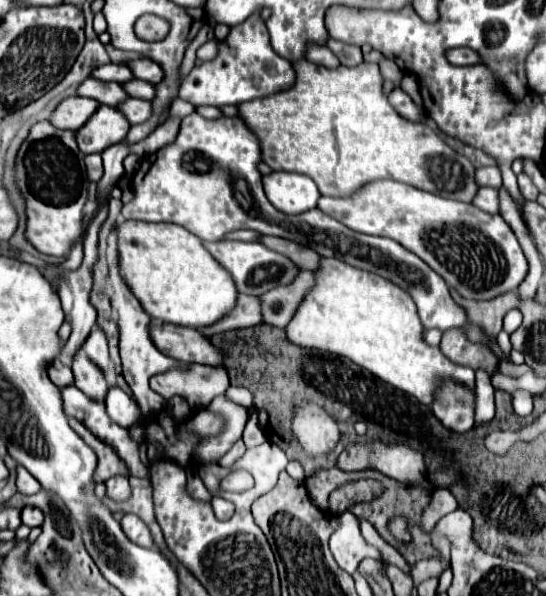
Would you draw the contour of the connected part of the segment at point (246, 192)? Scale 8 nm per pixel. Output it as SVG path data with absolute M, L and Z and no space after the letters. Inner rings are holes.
M191 113L181 119L173 143L161 147L151 157L143 157L139 171L133 175L135 199L129 205L123 205L121 217L175 223L193 231L193 235L203 241L219 241L225 233L235 229L253 229L261 235L297 241L299 245L309 245L321 257L335 257L347 265L373 271L405 289L413 297L425 329L447 331L451 327L467 325L465 311L451 299L447 283L425 261L397 241L355 233L319 209L299 215L277 211L265 197L261 173L257 171L259 161L259 141L241 119L205 119L199 113Z

